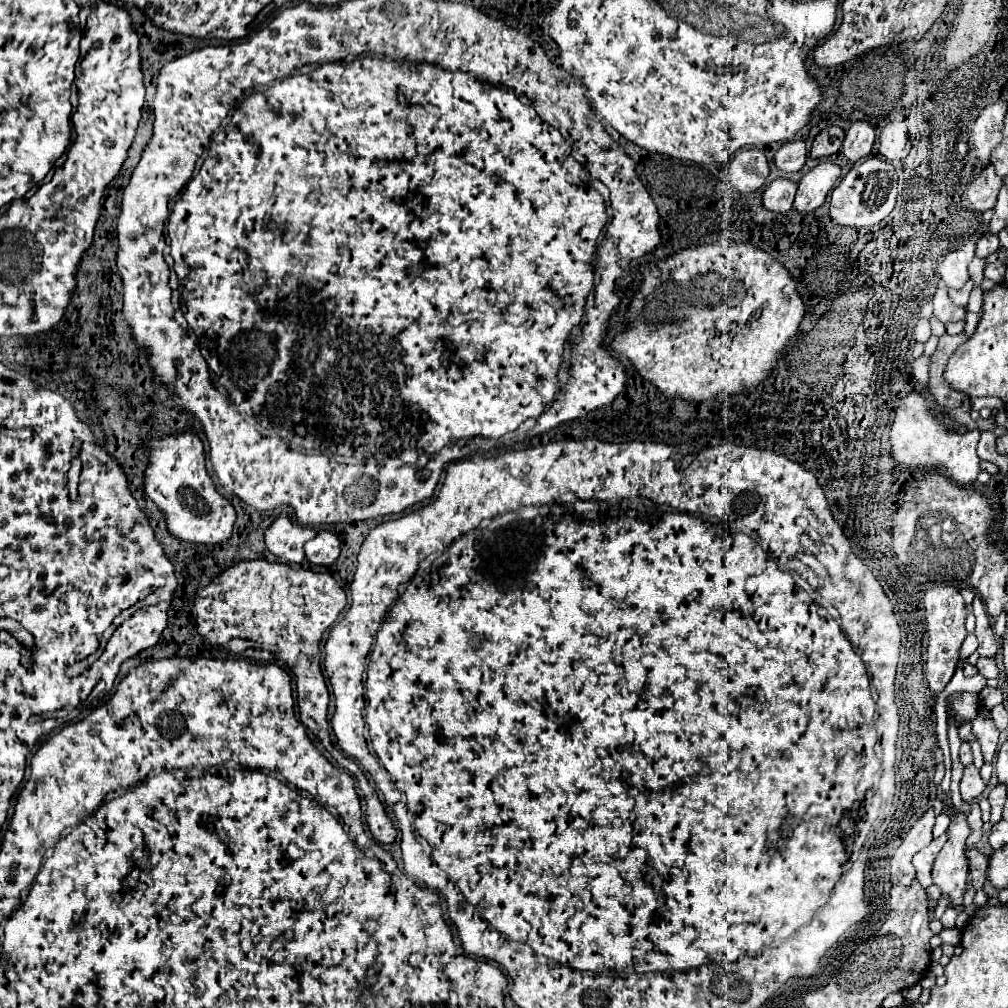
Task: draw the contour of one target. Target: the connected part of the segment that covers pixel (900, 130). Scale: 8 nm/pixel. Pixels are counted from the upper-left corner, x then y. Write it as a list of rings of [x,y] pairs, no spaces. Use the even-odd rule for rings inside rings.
[[[889,122],[879,134],[879,152],[883,158],[895,162],[909,154],[911,142],[907,136],[905,122]]]

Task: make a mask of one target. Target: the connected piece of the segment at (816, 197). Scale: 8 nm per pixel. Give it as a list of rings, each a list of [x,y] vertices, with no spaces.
[[[821,162],[811,172],[807,172],[797,186],[795,208],[799,212],[811,212],[819,208],[825,202],[833,184],[837,182],[839,172],[839,166],[833,162]]]

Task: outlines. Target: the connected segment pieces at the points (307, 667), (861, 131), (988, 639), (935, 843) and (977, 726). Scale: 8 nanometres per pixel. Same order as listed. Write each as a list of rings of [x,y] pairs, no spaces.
[[[257,558],[257,560],[241,560],[229,566],[227,570],[219,572],[207,586],[199,588],[195,592],[193,614],[199,636],[209,644],[225,646],[233,638],[247,638],[277,648],[275,654],[249,648],[249,658],[261,662],[279,660],[293,670],[293,674],[297,676],[297,704],[299,704],[301,722],[321,740],[321,744],[335,758],[335,762],[359,780],[359,788],[367,802],[369,830],[379,844],[391,844],[397,832],[391,820],[387,818],[375,788],[369,784],[369,780],[353,760],[349,760],[337,748],[333,748],[329,736],[329,722],[327,722],[329,692],[319,666],[319,658],[321,658],[319,642],[323,638],[323,632],[337,620],[345,604],[347,604],[345,592],[329,572],[291,568],[289,564]]]
[[[857,120],[851,124],[851,128],[845,132],[845,142],[843,142],[843,154],[851,160],[857,162],[871,154],[875,142],[875,130],[867,120]]]
[[[975,598],[971,606],[973,606],[973,614],[977,618],[977,628],[975,628],[975,636],[979,640],[977,652],[981,656],[993,658],[997,654],[997,650],[999,650],[999,640],[997,640],[993,628],[991,628],[991,620],[989,620],[989,616],[985,612],[985,606],[983,606],[983,602],[979,598]]]
[[[947,832],[941,834],[939,838],[933,838],[929,846],[925,846],[923,850],[919,850],[913,856],[913,866],[917,870],[917,880],[921,882],[923,888],[927,888],[931,884],[931,866],[933,866],[933,860],[935,860],[935,856],[939,854],[939,850],[945,842],[947,842]]]
[[[975,718],[973,720],[973,736],[981,744],[981,752],[983,752],[985,762],[993,764],[993,758],[997,752],[997,738],[999,738],[995,724],[991,720],[985,720],[985,718]]]

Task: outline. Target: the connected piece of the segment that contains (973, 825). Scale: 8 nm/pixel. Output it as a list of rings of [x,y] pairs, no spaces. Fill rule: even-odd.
[[[971,802],[971,810],[967,816],[967,822],[969,822],[969,828],[971,828],[971,834],[967,838],[967,846],[975,846],[979,840],[981,840],[981,826],[983,826],[983,820],[981,820],[981,810],[979,810],[979,804],[977,802]]]

